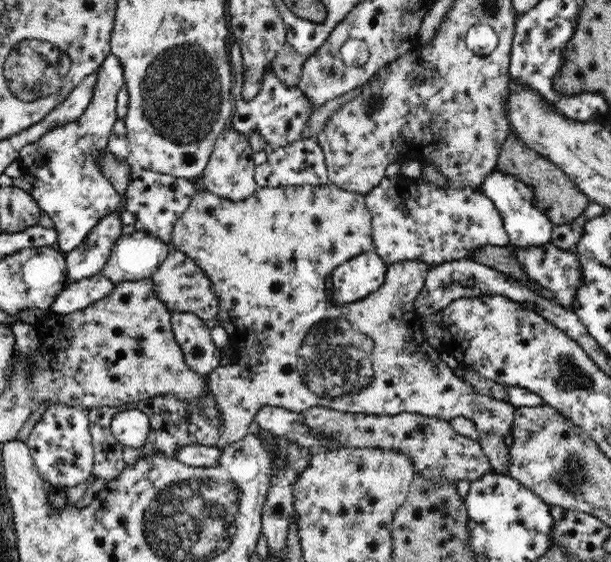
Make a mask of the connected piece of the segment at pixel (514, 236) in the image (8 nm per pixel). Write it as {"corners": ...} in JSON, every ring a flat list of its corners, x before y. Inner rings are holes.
{"corners":[[493,170,481,186,482,193,491,199,501,214,509,245,517,246,518,249,527,249,527,246,545,245,552,236,553,222,545,216,545,212,535,206,534,189,529,185,518,181,513,175,503,170]]}

